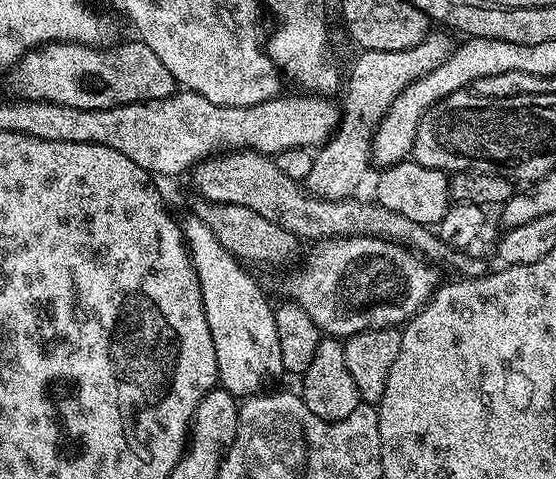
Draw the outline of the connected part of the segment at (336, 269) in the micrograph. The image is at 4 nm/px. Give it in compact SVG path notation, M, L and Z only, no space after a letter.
M342 235L334 239L319 240L313 247L316 248L309 253L308 260L297 269L296 276L289 281L288 291L292 294L289 295L291 302L300 303L302 309L306 309L306 313L310 313L310 317L314 317L314 325L318 325L321 332L328 337L347 337L350 335L357 335L363 331L373 331L379 327L399 328L418 314L420 308L432 298L432 293L438 286L435 273L428 268L431 266L429 266L417 252L387 237L377 237L375 235Z

